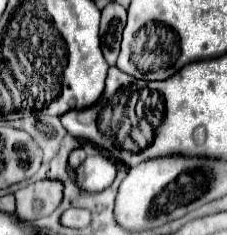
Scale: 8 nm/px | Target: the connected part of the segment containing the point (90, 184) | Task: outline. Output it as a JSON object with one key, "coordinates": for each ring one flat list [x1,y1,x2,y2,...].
{"coordinates":[[87,156,75,170,75,182,83,192,101,192,115,180,117,168,105,156]]}

